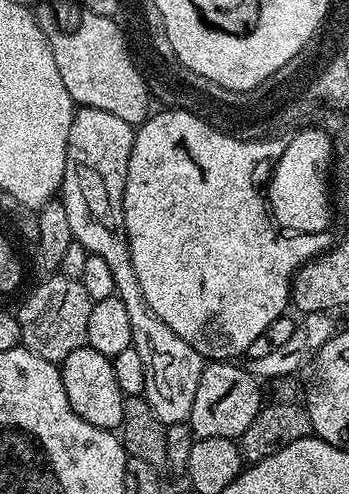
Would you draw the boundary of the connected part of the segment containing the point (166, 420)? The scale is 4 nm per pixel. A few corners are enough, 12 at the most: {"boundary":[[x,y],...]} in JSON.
{"boundary":[[76,108],[61,200],[109,267],[165,427],[187,421],[205,359],[145,303],[123,196],[135,129]]}

